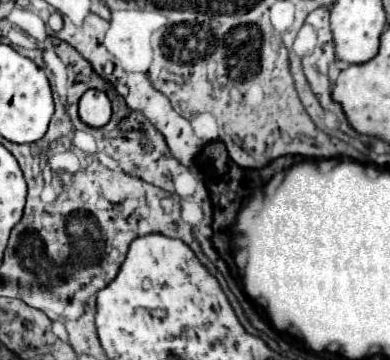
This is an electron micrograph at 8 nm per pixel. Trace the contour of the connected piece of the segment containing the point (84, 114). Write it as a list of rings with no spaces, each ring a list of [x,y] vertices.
[[[89,89],[79,103],[79,117],[89,127],[103,127],[111,117],[111,101],[103,91]]]

